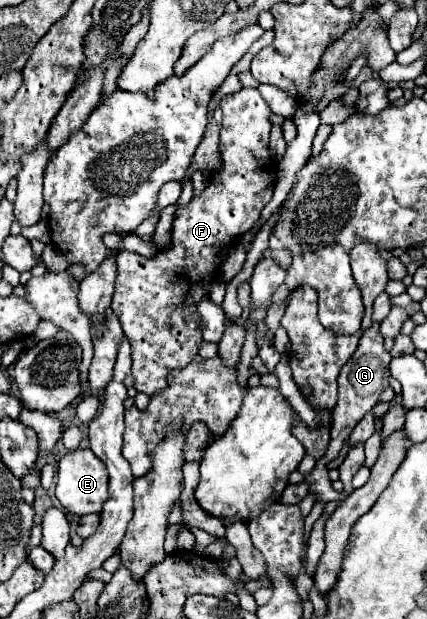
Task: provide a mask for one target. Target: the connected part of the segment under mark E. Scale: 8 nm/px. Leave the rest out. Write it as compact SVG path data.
M74 450L60 458L58 462L58 484L56 484L56 498L60 504L78 516L100 512L102 504L108 500L108 472L100 458L94 456L92 450Z

